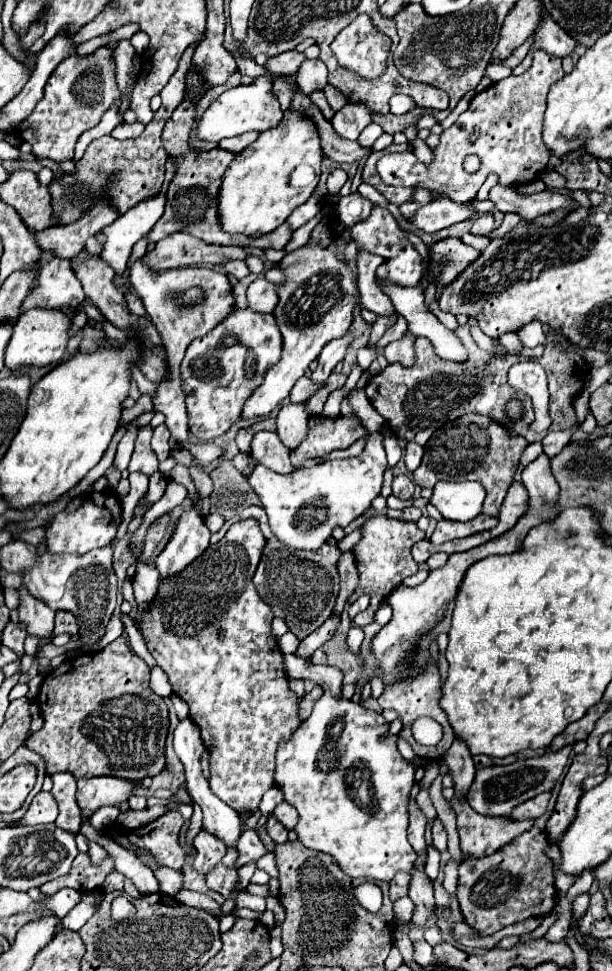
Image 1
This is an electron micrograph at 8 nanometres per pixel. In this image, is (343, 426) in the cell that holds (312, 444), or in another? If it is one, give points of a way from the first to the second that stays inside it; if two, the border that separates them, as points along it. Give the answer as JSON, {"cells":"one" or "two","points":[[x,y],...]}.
{"cells":"one","points":[[325,442]]}

